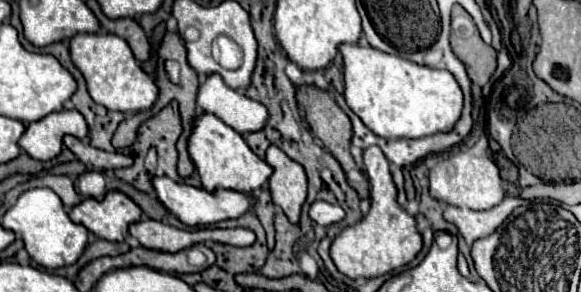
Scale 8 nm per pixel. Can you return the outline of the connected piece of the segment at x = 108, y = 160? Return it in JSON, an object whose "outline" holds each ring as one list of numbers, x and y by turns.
{"outline":[[65,135,65,145,79,157,79,161,83,161,85,165,99,169,99,171,109,171,109,169,119,169,119,167,129,167,133,165,133,157,131,155,123,155,123,153,107,153,101,151,97,147,91,147,89,143,75,139,71,135]]}

